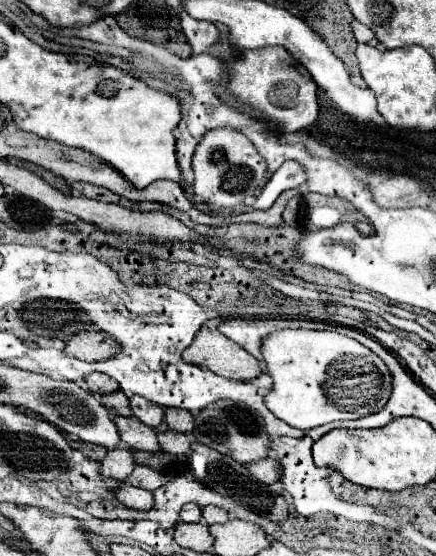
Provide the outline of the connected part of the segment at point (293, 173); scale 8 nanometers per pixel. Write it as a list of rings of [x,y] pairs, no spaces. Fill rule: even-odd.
[[[285,161],[269,179],[269,183],[263,187],[263,193],[255,199],[255,203],[251,205],[251,209],[255,211],[263,211],[269,209],[277,197],[287,191],[287,189],[295,189],[305,181],[305,171],[301,169],[299,163],[295,161]]]

